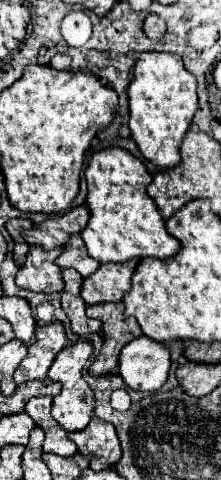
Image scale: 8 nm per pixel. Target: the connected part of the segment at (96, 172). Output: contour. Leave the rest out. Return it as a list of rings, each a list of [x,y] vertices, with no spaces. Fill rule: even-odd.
[[[106,147],[90,157],[84,175],[88,185],[86,205],[90,221],[80,235],[92,259],[98,263],[124,263],[132,257],[164,259],[180,249],[180,241],[168,235],[154,199],[146,193],[152,175],[140,159],[120,147]]]

